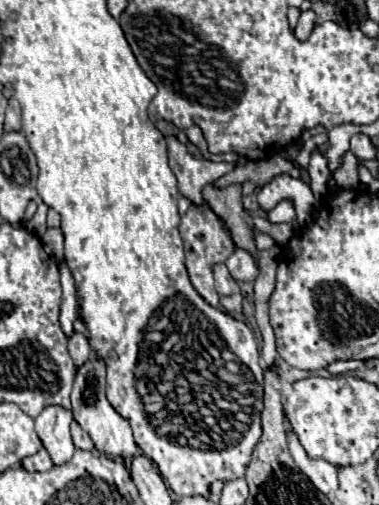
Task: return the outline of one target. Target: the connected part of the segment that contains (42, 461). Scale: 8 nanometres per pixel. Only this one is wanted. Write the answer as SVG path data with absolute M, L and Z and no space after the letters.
M40 449L38 453L26 457L26 459L22 461L22 465L24 465L24 469L28 469L28 471L50 471L50 469L54 467L54 463L52 463L52 459L50 459L50 455L48 455L46 449Z

